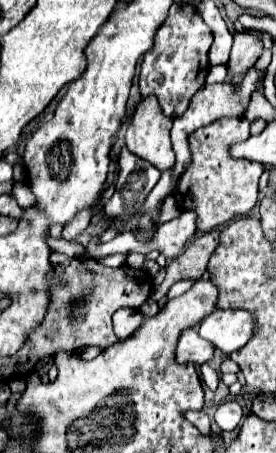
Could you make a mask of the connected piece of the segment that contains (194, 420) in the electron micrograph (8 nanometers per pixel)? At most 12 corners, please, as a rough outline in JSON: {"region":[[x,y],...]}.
{"region":[[187,411],[185,418],[201,434],[211,433],[211,421],[203,411]]}

